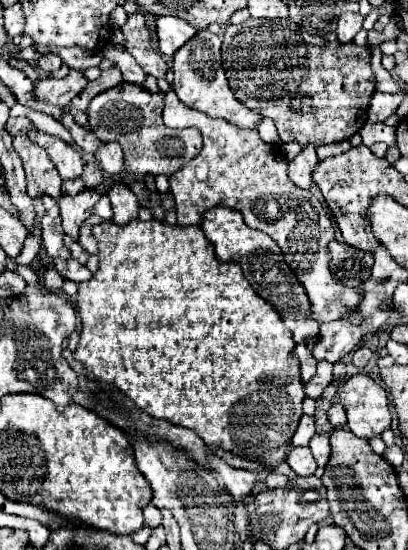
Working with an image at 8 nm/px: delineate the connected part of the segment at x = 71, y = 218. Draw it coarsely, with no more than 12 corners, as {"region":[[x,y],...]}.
{"region":[[82,190],[60,202],[62,226],[78,240],[100,194]]}

